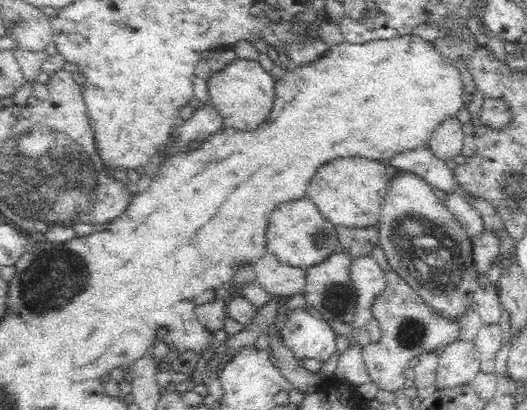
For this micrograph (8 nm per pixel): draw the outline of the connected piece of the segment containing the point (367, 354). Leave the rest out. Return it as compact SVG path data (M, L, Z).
M393 270L386 272L385 282L386 287L375 297L372 304L372 315L375 320L378 320L379 327L381 327L379 339L363 346L361 352L363 360L365 360L365 367L369 369L371 381L379 389L397 392L397 390L403 389L403 384L405 384L406 378L403 372L408 362L415 356L457 341L461 334L461 323L459 323L459 317L443 315L437 311L414 288L411 288L411 285L402 276L399 276L399 273Z

